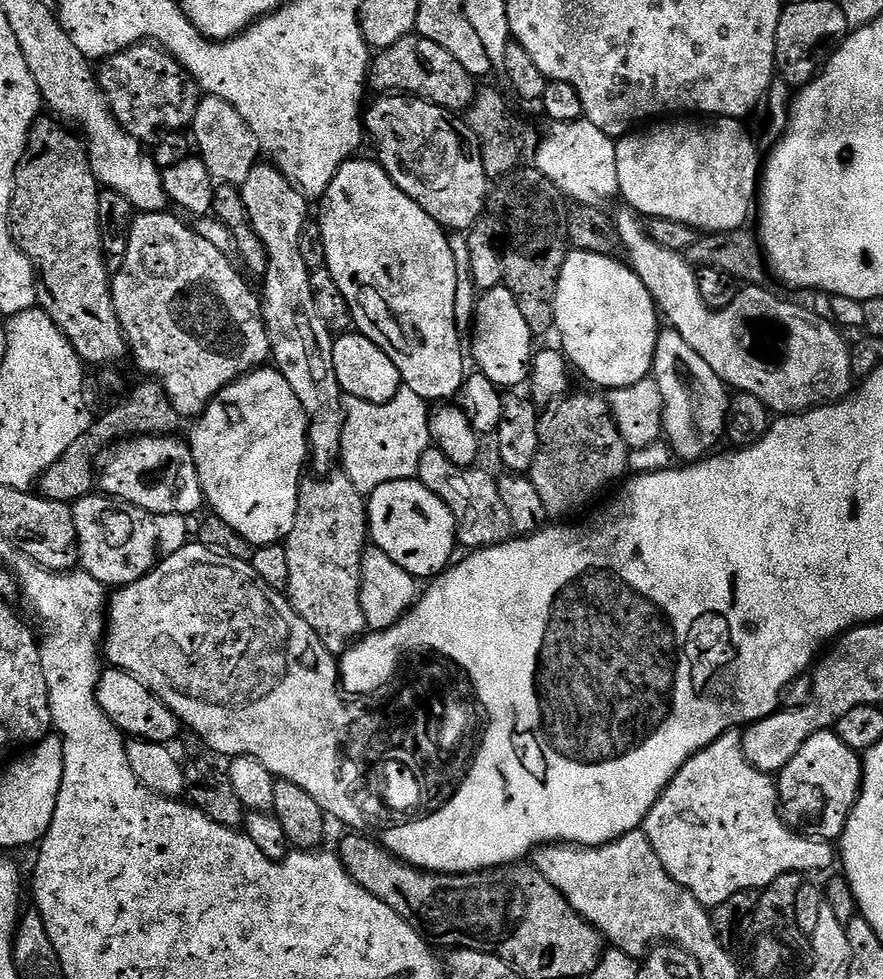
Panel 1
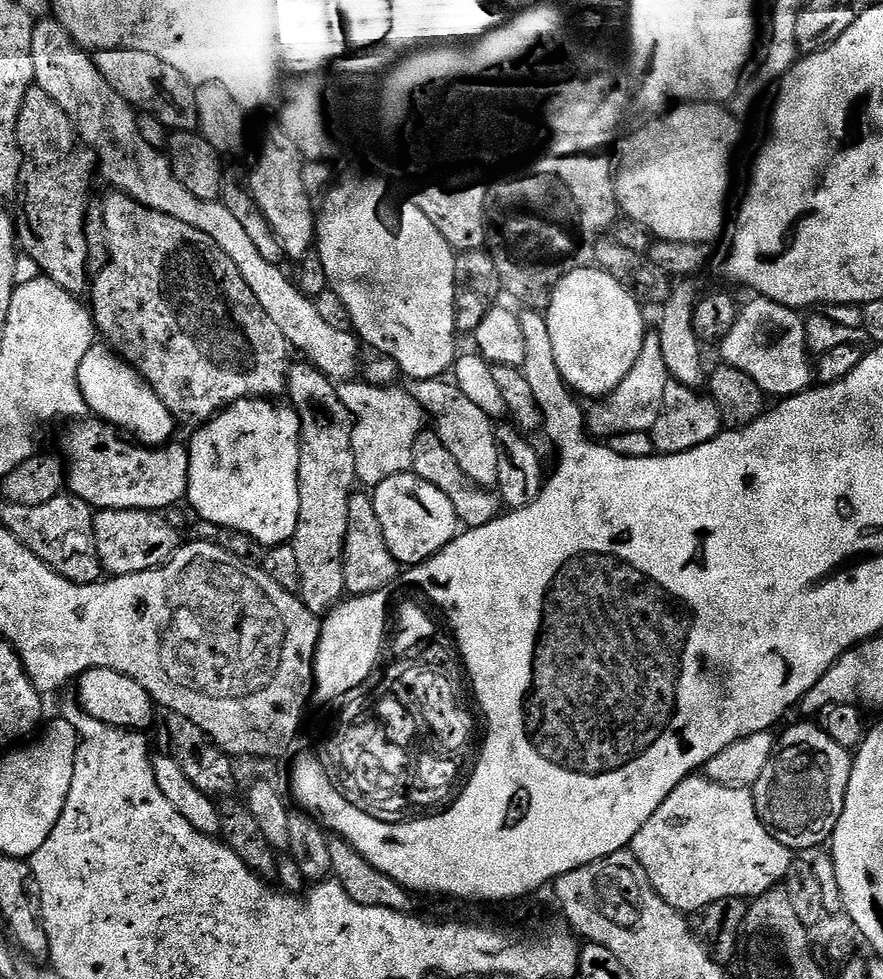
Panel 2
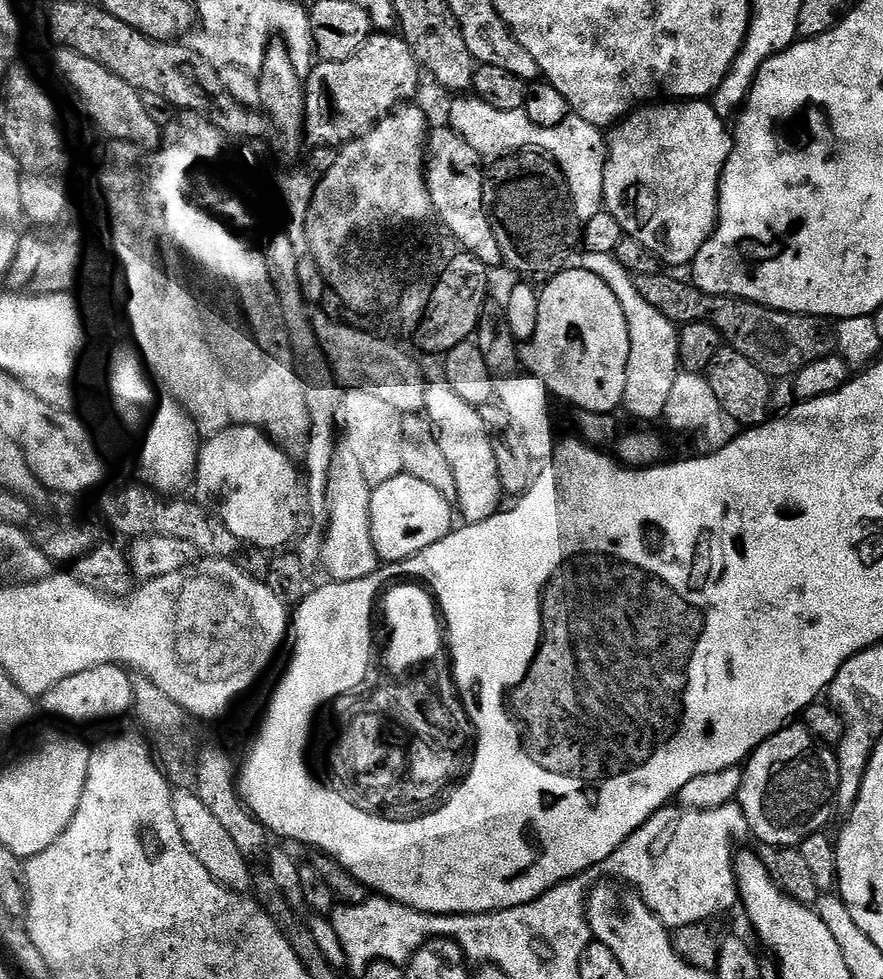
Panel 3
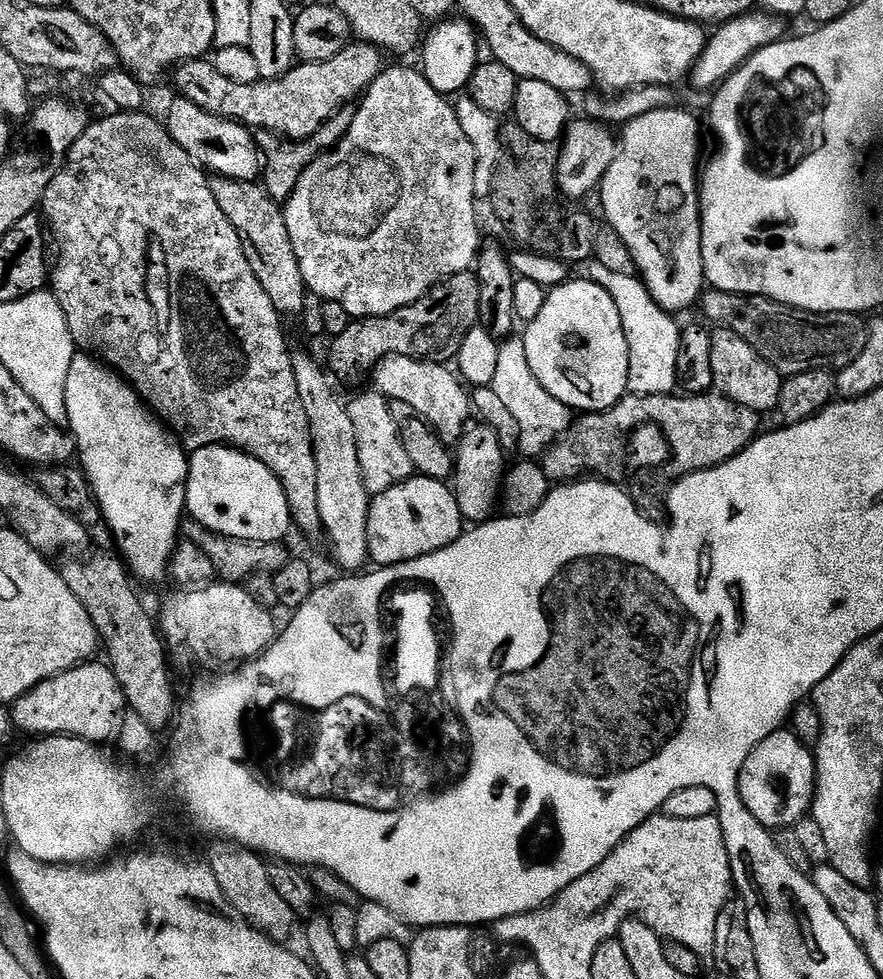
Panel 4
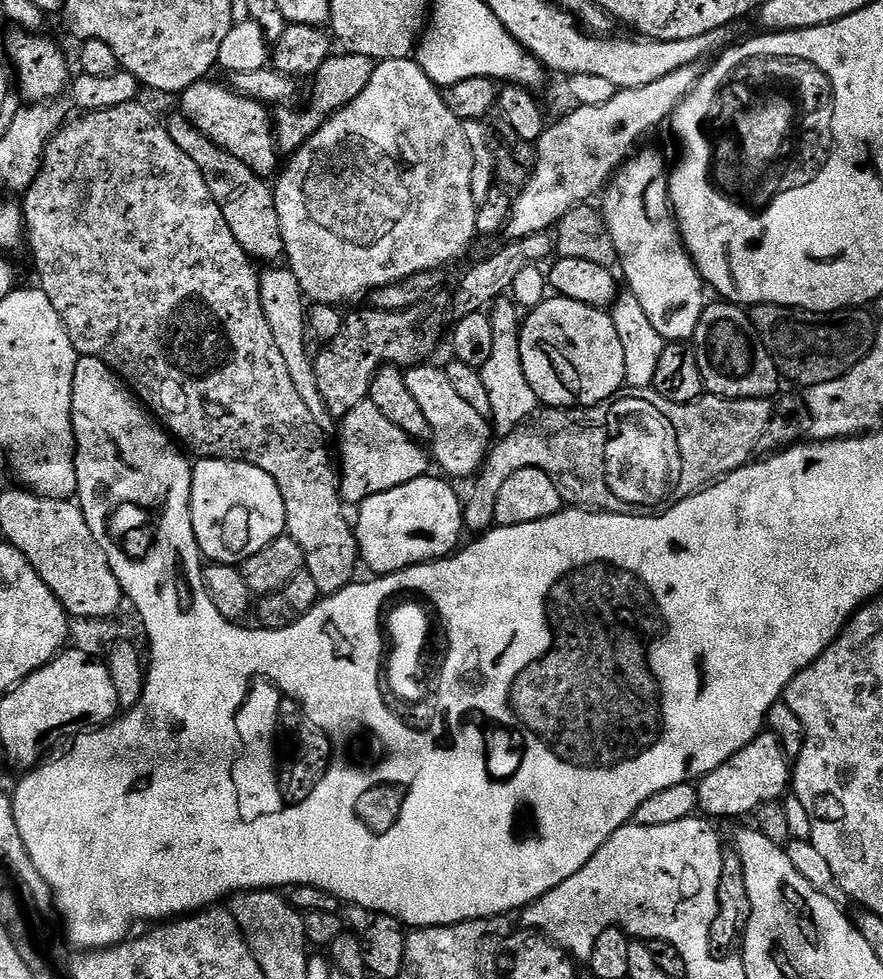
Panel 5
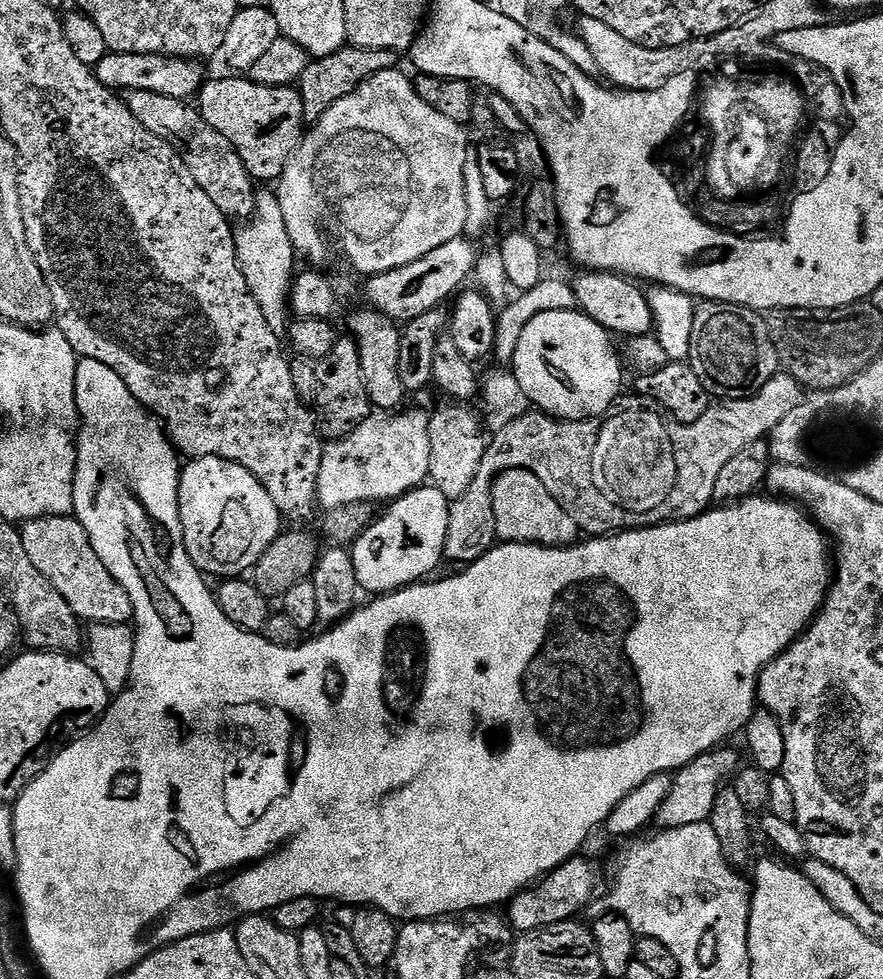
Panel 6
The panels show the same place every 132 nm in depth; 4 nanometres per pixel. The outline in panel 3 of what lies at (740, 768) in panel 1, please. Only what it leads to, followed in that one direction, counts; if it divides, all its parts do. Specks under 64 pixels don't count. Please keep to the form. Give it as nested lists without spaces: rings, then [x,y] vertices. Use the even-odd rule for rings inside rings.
[[[735,803],[706,812],[665,806],[614,850],[606,868],[616,875],[613,877],[617,881],[640,893],[665,928],[703,924],[719,912],[737,907],[732,835],[741,824],[742,813]]]

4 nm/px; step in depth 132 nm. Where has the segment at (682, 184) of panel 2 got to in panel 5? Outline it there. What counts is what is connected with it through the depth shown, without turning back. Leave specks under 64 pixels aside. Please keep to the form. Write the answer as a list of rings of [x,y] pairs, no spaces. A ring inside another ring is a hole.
[[[639,152],[607,185],[602,196],[602,215],[614,238],[618,268],[623,283],[628,283],[627,291],[638,298],[646,318],[650,318],[665,342],[688,342],[695,337],[698,318],[702,318],[706,307],[706,285],[680,237],[668,193],[669,169],[664,169],[664,160],[658,153]]]

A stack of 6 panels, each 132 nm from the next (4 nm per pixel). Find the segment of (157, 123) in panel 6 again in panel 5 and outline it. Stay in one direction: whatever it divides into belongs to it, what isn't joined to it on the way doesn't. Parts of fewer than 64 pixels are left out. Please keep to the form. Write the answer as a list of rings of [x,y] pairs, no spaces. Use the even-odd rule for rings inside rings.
[[[175,114],[166,120],[166,127],[170,138],[178,142],[178,146],[190,158],[194,158],[194,166],[202,170],[202,178],[206,178],[206,186],[210,186],[210,194],[214,202],[222,210],[222,218],[226,218],[226,226],[238,238],[238,246],[246,250],[246,254],[253,261],[268,260],[264,262],[276,262],[284,256],[284,239],[278,222],[278,210],[276,209],[276,193],[270,187],[265,177],[254,174],[246,162],[238,162],[234,154],[222,150],[206,134],[199,130],[185,118],[183,114]]]

